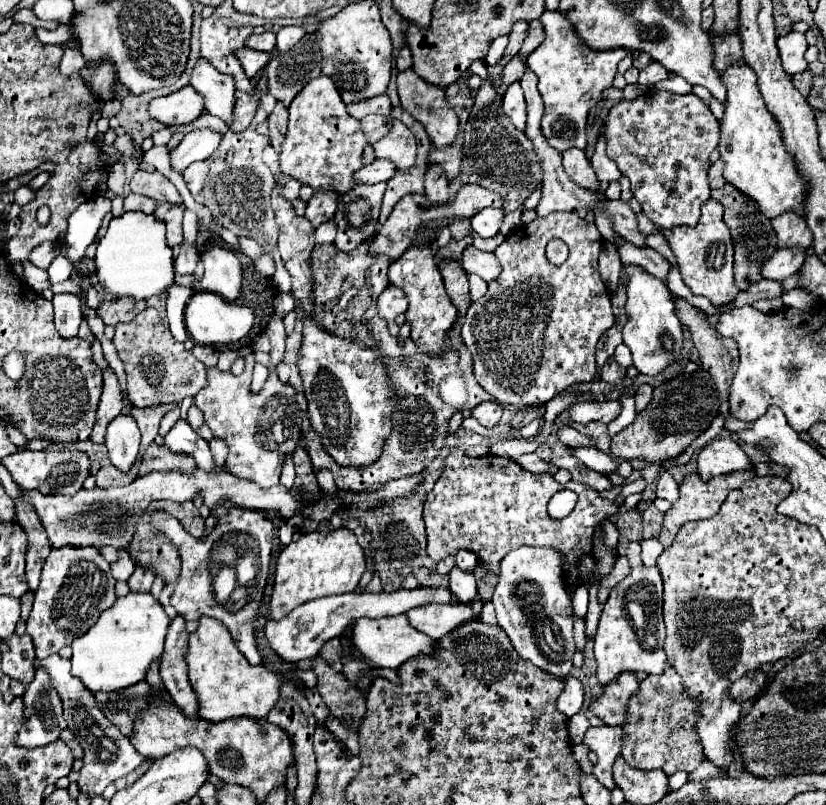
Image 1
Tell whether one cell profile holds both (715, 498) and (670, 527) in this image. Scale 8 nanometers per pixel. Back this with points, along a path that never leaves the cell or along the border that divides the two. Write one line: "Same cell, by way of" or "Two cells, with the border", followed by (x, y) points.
Same cell, by way of (701, 501)

